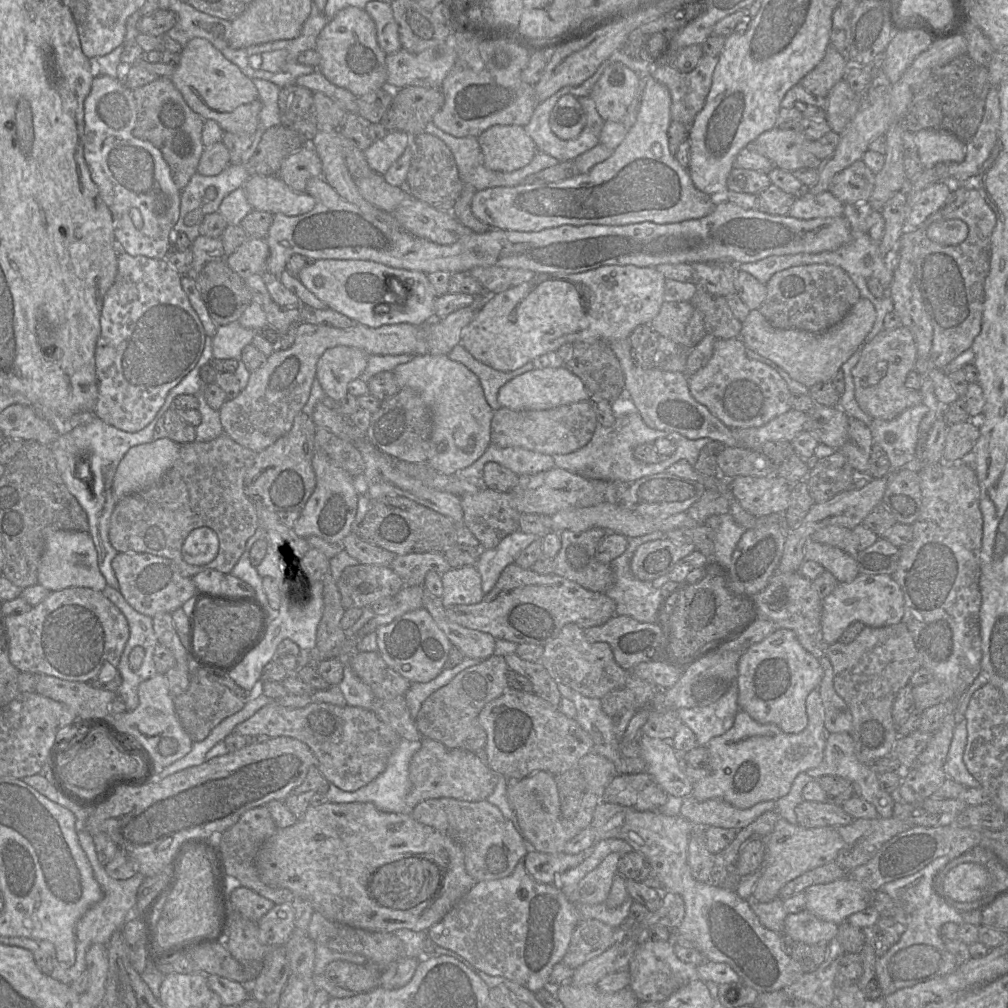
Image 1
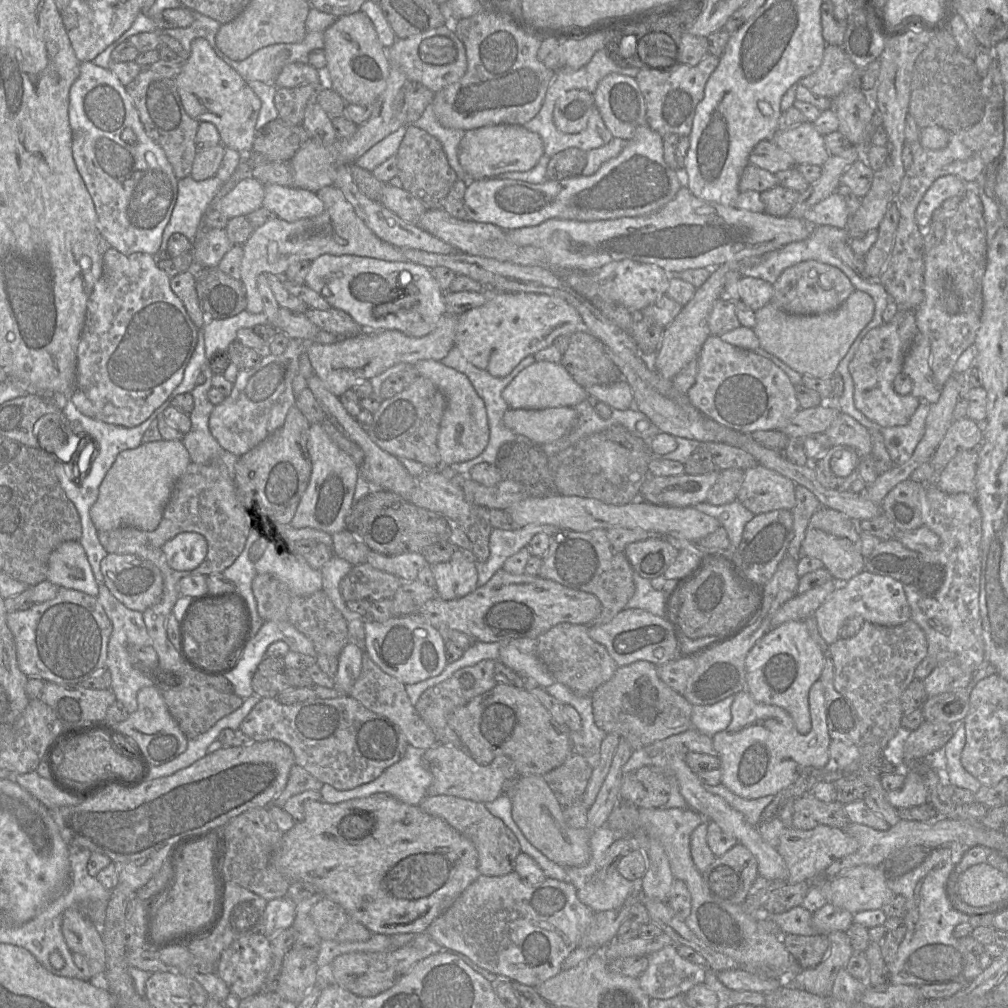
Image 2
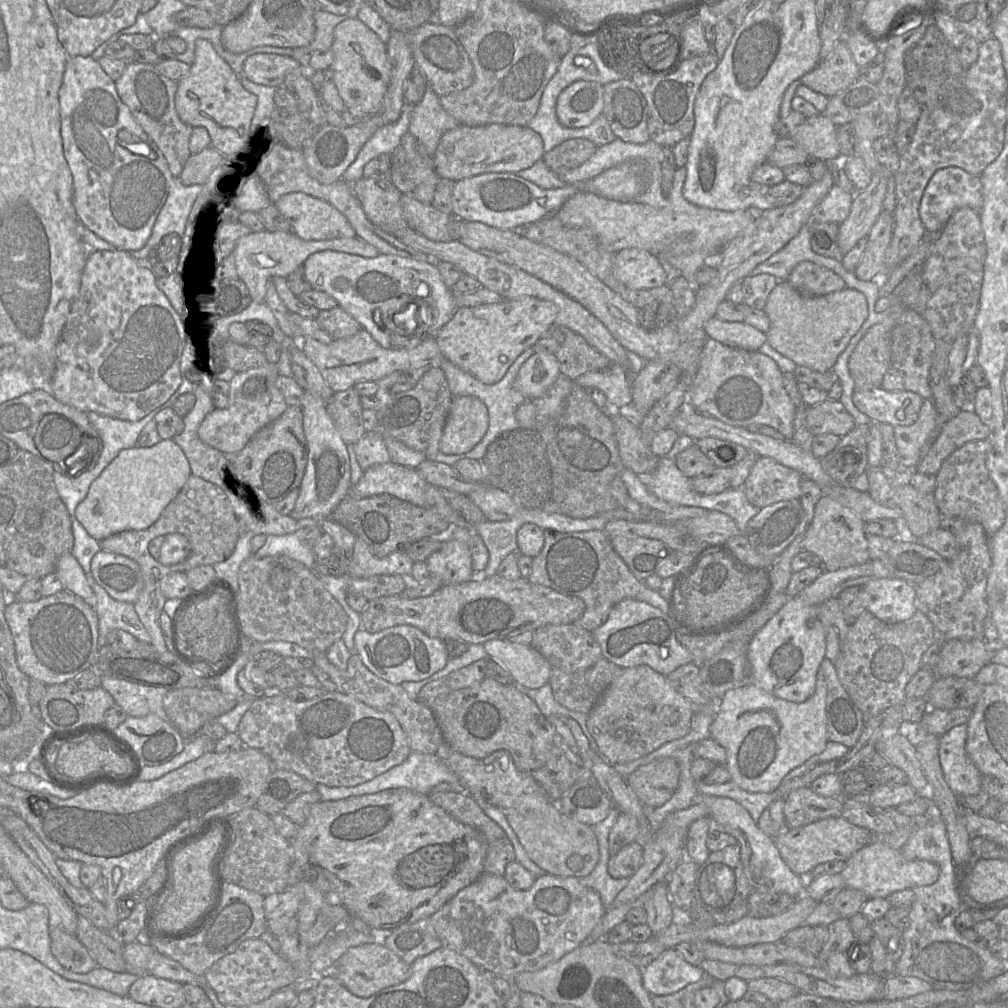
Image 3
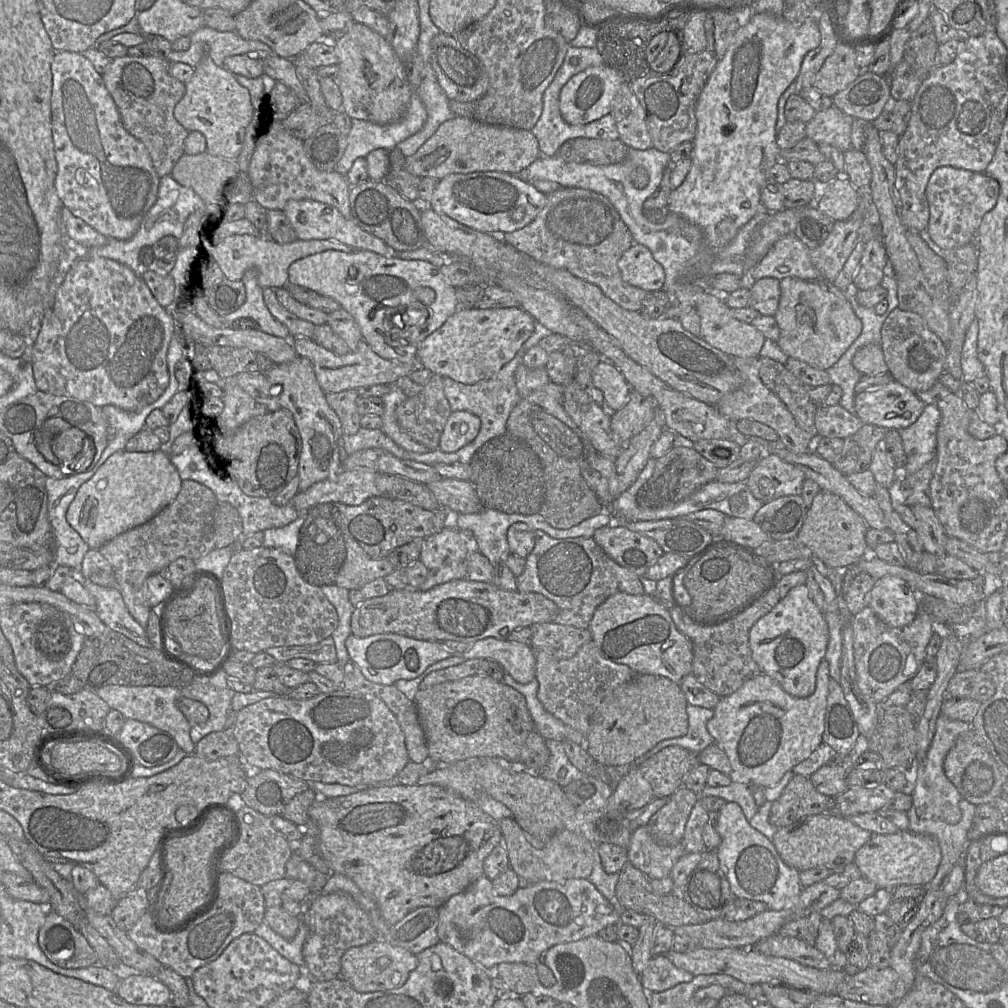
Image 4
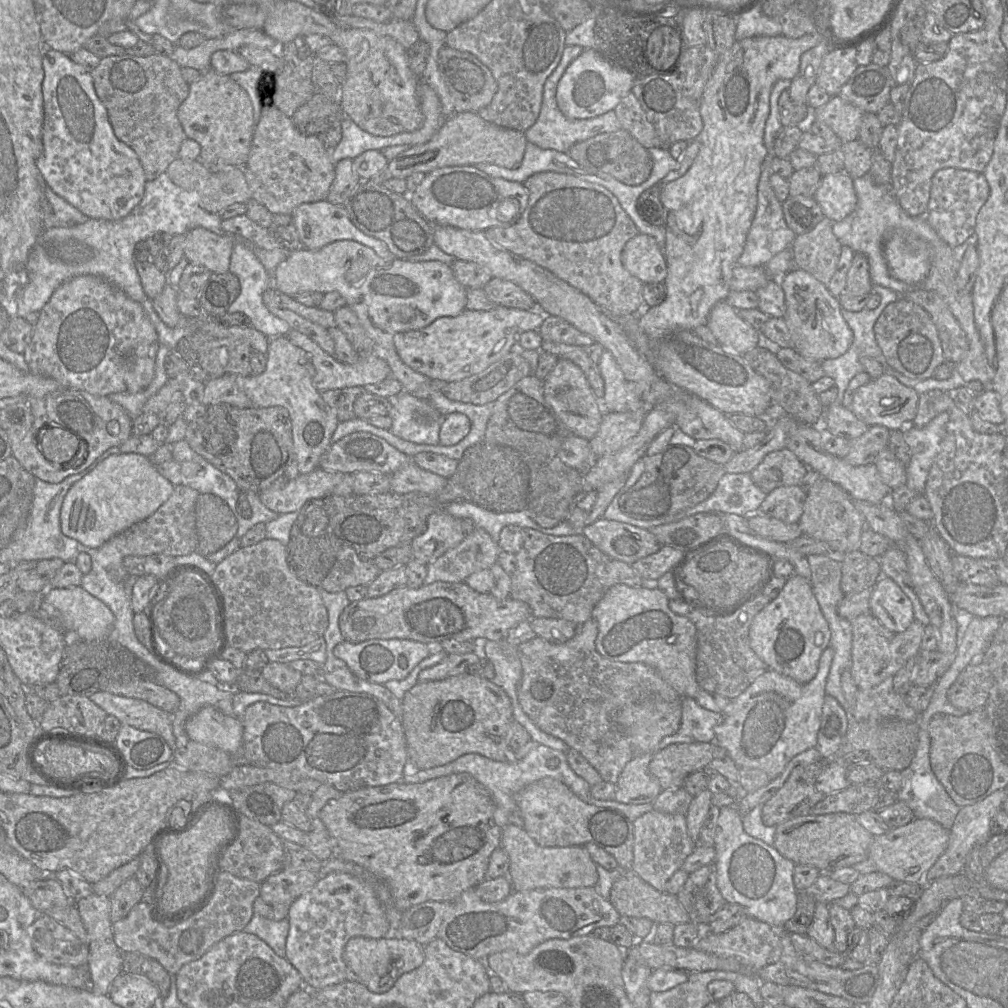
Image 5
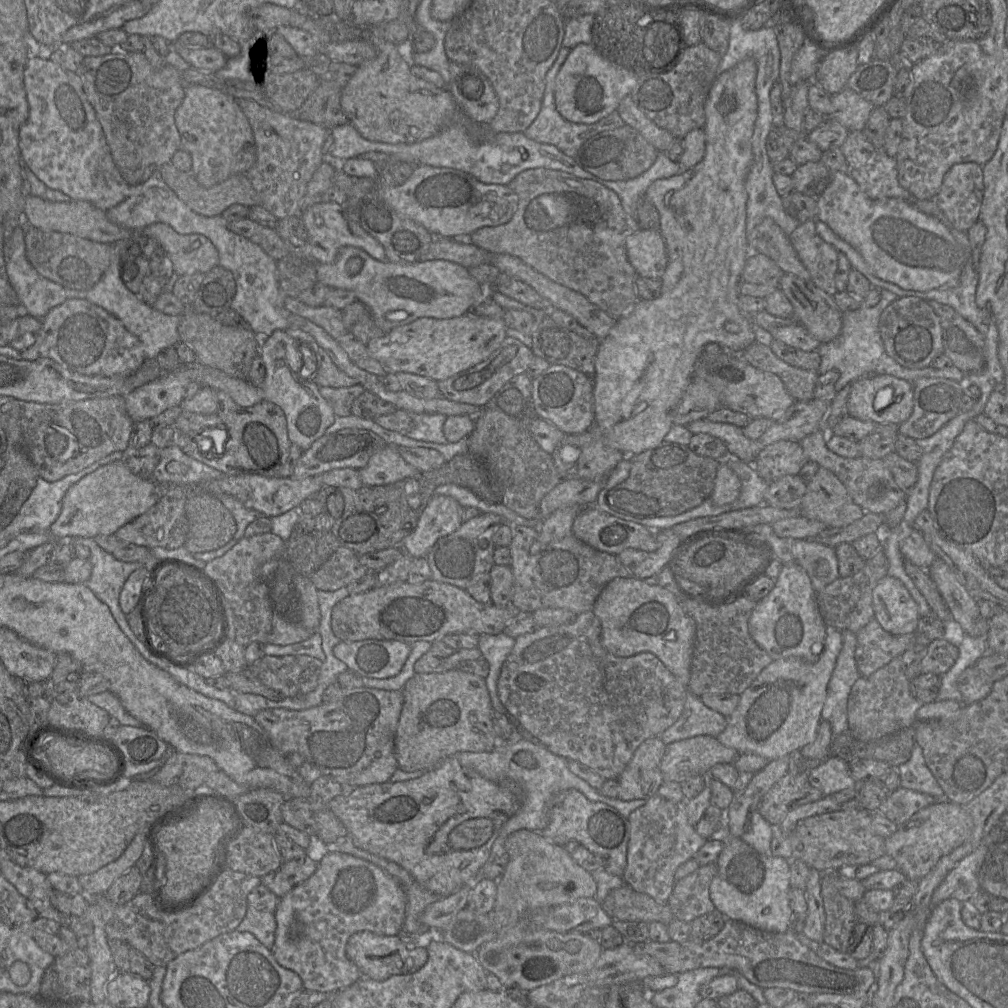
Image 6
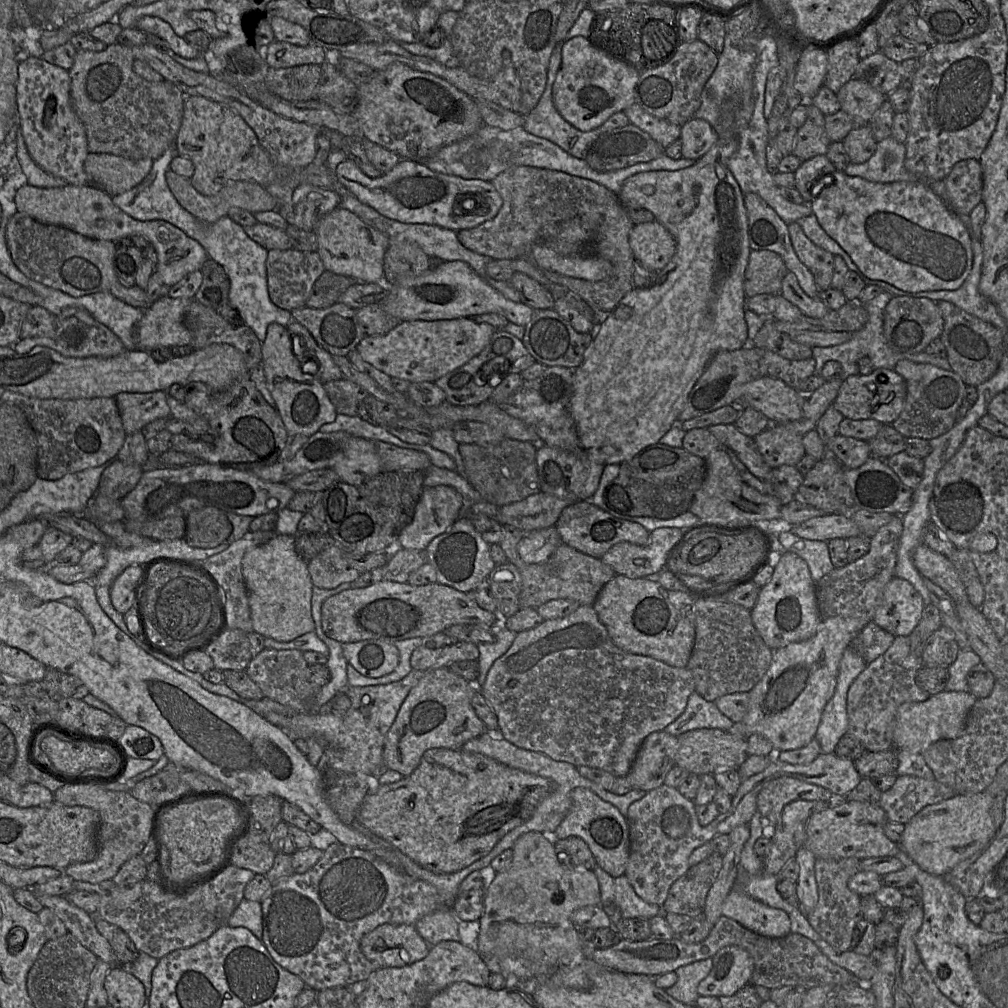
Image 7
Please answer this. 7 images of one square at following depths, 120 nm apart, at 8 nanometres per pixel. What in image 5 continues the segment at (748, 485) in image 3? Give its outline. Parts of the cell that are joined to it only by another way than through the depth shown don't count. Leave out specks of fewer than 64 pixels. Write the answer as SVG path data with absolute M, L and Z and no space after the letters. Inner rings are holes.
M788 448L767 454L750 473L766 495L781 486L799 485L809 468Z

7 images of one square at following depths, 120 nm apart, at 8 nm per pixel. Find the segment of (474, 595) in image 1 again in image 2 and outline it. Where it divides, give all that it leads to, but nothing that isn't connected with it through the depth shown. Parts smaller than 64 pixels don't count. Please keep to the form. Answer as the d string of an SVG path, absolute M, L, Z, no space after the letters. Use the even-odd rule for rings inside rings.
M458 549L447 562L431 565L436 595L443 600L466 596L478 587L478 562L468 552Z

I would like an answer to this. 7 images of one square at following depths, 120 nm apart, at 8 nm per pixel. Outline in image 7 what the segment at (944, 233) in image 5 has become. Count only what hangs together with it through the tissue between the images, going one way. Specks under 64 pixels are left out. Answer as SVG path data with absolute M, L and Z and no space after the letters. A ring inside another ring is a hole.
M979 160L957 162L944 179L949 208L957 215L970 215L982 201L983 176Z

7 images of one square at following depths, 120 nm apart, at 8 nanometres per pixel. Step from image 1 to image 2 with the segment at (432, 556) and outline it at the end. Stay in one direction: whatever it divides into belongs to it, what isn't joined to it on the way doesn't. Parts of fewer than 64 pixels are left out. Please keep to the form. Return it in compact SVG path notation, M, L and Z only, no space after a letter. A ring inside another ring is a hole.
M371 550L366 563L378 570L397 576L402 582L417 580L420 569L430 565L421 553L408 552L399 555L382 555Z

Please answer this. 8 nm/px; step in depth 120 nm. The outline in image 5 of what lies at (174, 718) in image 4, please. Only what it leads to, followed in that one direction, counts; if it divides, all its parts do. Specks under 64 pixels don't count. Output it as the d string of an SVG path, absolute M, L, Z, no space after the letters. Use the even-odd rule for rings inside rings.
M98 691L89 697L108 715L115 716L122 724L161 736L171 747L176 748L173 734L173 713L166 712L144 700Z

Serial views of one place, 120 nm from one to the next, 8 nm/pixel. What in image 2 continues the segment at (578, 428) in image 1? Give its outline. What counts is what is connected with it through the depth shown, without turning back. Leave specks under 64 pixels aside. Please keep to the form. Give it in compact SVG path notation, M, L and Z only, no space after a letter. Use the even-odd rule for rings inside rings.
M574 407L511 409L503 415L503 424L517 435L544 445L566 435L576 424Z

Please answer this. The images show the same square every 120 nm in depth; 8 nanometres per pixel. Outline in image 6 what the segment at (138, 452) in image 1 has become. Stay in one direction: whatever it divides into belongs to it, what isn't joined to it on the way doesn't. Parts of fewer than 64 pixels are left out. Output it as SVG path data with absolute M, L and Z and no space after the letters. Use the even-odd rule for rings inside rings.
M118 460L99 467L68 489L62 501L61 512L50 531L58 540L111 535L148 511L162 496L163 488L159 484L152 479L134 475L123 460Z

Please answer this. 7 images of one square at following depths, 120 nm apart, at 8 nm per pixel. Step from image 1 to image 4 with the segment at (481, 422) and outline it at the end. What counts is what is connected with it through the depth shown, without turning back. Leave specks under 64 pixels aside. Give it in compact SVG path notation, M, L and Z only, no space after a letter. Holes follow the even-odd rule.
M467 411L452 412L443 429L439 449L443 452L455 452L471 443L478 435L481 420Z

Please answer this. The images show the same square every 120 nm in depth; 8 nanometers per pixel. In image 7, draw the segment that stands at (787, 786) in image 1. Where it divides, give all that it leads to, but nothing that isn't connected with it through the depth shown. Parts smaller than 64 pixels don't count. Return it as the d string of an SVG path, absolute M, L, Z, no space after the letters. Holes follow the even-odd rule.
M822 618L810 639L773 649L771 664L761 680L748 692L747 713L740 723L736 723L733 731L746 739L752 734L765 737L772 743L775 753L799 749L810 743L815 738L822 712L834 695L842 655L864 627L864 622L855 618Z

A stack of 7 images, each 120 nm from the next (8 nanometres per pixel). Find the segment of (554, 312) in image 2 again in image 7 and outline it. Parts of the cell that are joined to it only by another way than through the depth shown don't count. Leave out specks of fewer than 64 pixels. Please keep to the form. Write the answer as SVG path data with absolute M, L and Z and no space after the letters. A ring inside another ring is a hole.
M473 318L450 320L411 320L403 321L384 335L365 336L356 346L362 359L391 378L400 378L409 382L435 382L442 376L458 369L478 355L489 343L497 329L488 323L476 323Z

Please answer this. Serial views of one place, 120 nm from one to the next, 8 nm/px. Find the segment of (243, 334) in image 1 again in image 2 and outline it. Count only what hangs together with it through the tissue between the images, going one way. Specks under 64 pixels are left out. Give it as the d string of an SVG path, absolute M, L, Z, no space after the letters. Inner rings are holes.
M247 310L226 319L211 319L202 327L206 358L217 352L226 352L229 345L236 340L238 330L242 328L253 329L260 324L269 324L264 312L252 314Z

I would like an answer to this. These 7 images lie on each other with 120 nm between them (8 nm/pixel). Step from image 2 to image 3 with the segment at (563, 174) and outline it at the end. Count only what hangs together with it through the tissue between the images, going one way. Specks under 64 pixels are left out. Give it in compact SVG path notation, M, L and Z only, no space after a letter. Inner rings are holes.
M572 138L544 153L542 159L555 174L578 167L596 151L597 145L585 138Z

